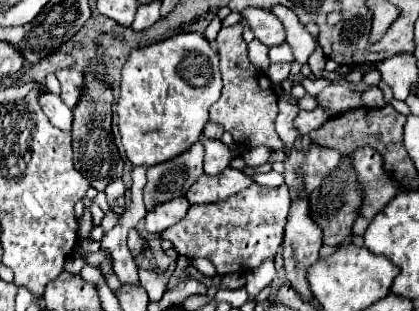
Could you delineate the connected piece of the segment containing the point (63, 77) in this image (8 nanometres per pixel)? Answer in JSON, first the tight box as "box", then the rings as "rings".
{"box":[56,69,86,111],"rings":[[[64,69],[64,71],[58,71],[56,73],[60,85],[62,85],[62,101],[74,111],[78,101],[82,99],[84,91],[86,91],[86,85],[84,85],[84,75],[74,71],[74,69]]]}

